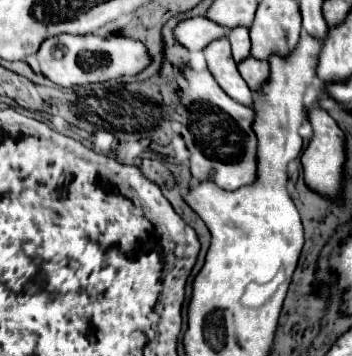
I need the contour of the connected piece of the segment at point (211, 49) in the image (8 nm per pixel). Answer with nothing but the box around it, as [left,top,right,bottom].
[205,39,253,105]

